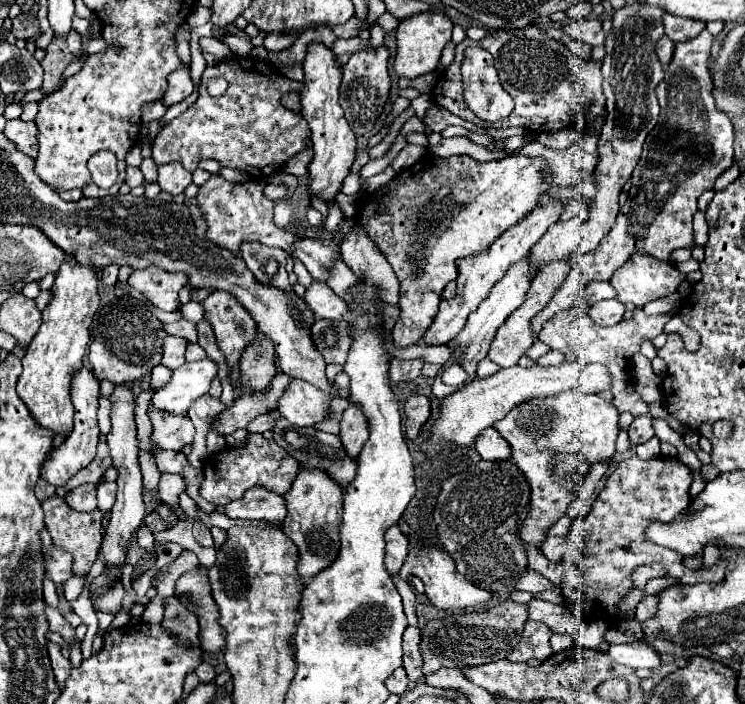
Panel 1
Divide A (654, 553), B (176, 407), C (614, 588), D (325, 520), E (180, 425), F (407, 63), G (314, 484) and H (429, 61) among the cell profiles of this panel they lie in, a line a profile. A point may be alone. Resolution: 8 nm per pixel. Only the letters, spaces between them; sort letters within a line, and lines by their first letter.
A C
B
D G
E
F H

